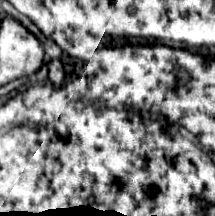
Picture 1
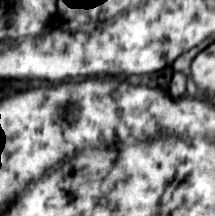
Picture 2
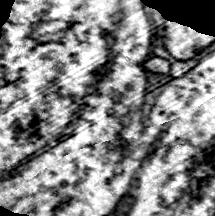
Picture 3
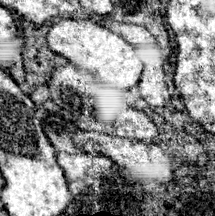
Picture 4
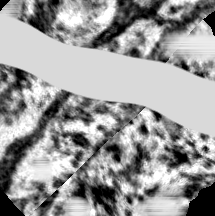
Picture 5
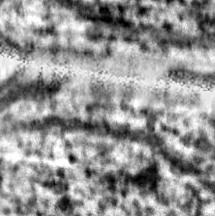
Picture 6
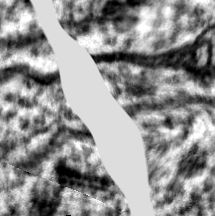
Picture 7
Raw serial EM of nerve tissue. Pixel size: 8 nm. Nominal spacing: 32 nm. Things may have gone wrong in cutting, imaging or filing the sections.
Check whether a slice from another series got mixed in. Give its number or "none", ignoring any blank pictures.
4

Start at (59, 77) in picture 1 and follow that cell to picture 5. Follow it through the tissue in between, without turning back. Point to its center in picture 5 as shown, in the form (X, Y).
(139, 0)

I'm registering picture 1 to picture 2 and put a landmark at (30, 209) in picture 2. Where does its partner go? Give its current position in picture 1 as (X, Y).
(210, 176)

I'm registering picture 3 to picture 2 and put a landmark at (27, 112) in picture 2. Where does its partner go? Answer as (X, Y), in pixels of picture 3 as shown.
(100, 187)

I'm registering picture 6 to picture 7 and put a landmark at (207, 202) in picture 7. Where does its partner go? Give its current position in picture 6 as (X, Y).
(30, 215)

